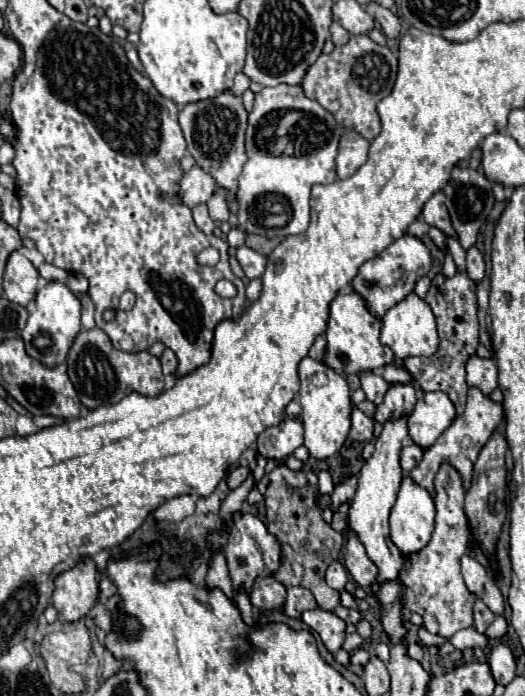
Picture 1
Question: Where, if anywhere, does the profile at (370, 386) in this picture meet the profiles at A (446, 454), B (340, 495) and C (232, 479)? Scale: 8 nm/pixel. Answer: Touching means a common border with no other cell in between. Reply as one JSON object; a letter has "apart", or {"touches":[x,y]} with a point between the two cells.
{"A":"apart","B":"apart","C":"apart"}

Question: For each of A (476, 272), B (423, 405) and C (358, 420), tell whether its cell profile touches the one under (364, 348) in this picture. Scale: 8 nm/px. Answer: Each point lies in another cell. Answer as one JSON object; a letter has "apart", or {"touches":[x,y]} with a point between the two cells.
{"A":"apart","B":"apart","C":"apart"}

